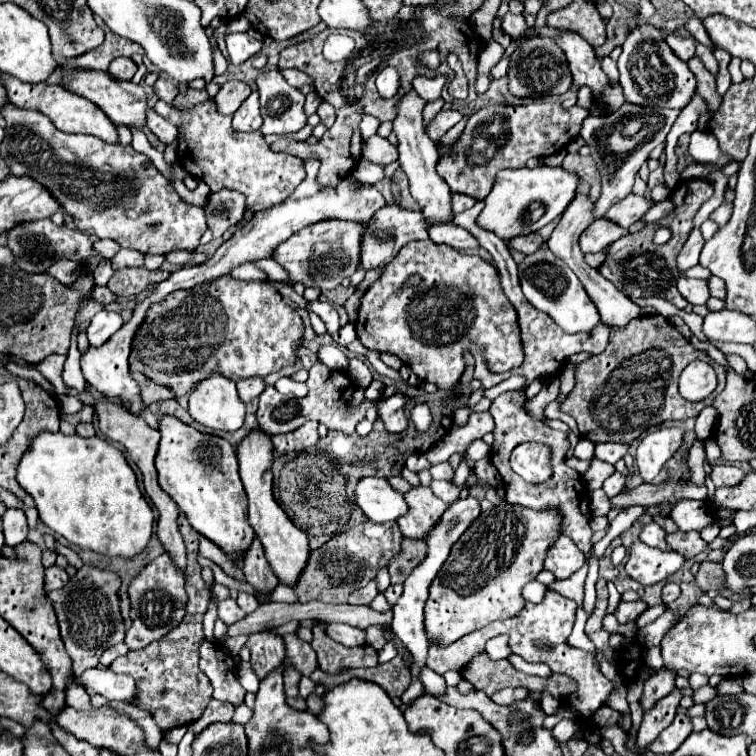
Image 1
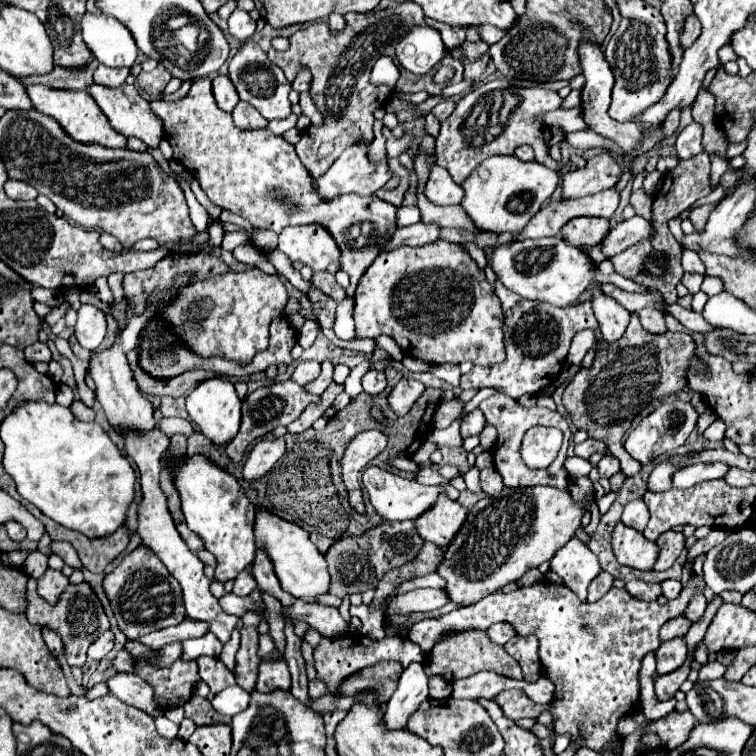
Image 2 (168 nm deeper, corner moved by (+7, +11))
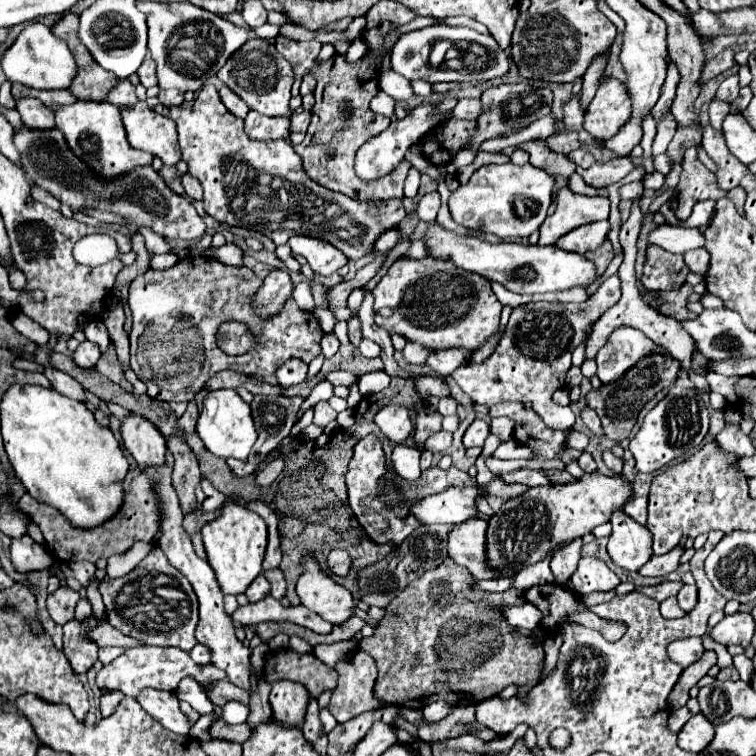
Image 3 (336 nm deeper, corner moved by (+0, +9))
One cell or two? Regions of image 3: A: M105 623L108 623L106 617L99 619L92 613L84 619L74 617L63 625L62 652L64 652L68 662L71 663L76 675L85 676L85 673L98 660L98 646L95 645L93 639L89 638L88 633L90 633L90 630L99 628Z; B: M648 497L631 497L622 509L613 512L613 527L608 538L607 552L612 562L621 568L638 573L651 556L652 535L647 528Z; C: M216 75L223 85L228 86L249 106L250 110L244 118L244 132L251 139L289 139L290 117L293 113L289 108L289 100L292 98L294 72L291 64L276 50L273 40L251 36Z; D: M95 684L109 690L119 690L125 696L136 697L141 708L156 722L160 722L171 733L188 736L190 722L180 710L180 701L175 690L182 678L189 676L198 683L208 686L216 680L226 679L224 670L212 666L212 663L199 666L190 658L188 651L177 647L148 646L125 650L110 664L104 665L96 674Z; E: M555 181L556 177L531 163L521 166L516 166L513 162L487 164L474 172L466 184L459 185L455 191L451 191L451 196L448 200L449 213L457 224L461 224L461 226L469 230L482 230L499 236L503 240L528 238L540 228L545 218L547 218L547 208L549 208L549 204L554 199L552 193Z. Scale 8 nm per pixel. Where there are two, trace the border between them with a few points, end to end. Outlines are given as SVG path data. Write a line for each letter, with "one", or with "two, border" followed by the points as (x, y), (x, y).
A: one
B: two, border (622, 508), (636, 521), (645, 525)
C: two, border (250, 109), (259, 111), (264, 115), (286, 116), (289, 119)
D: two, border (174, 691), (146, 686), (138, 692), (136, 697)
E: one

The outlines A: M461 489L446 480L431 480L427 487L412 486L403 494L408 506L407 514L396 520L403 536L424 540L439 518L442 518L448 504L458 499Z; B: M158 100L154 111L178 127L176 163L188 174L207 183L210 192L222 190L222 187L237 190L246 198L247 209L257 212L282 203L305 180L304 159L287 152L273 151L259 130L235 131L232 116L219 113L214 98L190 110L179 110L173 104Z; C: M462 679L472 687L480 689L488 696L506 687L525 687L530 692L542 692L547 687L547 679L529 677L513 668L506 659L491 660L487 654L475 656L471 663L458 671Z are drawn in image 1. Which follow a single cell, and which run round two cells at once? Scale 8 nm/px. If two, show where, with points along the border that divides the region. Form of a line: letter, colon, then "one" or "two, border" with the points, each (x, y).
A: two, border (430, 486), (441, 499), (448, 503)
B: one
C: one

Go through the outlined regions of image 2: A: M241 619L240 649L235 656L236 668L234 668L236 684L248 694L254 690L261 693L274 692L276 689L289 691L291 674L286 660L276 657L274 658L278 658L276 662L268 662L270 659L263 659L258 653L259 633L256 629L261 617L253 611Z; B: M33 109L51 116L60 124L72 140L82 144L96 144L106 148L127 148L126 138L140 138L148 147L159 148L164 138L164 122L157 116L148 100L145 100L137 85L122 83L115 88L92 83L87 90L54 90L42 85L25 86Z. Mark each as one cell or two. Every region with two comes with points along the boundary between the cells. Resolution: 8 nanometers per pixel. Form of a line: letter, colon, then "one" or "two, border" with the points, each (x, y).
A: two, border (262, 658), (256, 669), (255, 689)
B: two, border (87, 90), (88, 94), (105, 115), (107, 121), (126, 137)

